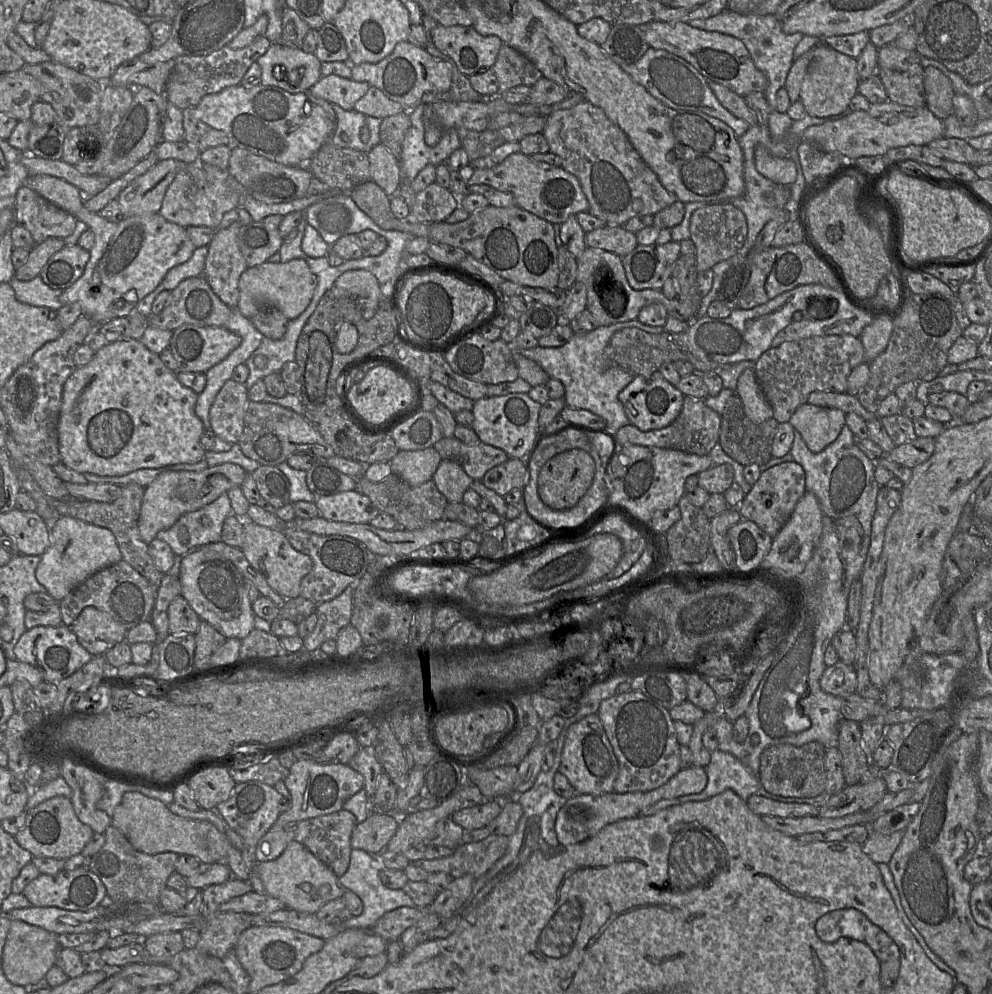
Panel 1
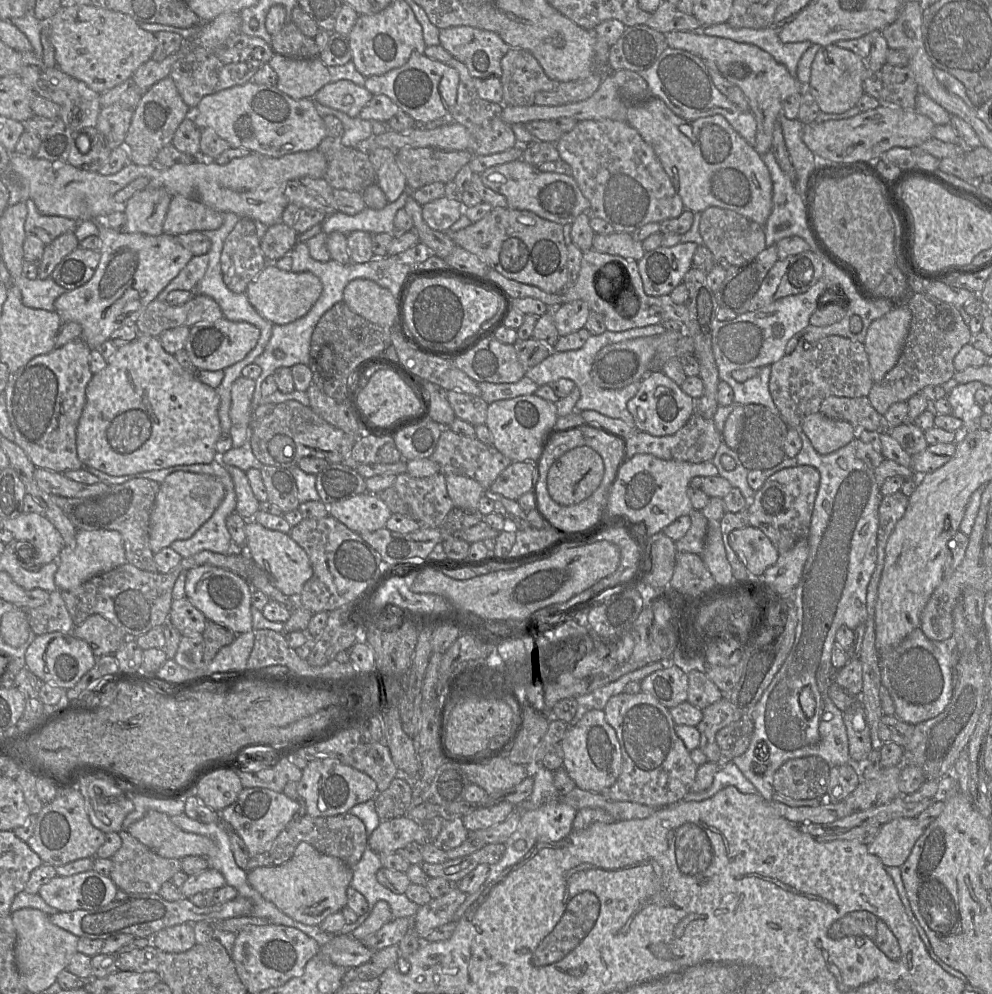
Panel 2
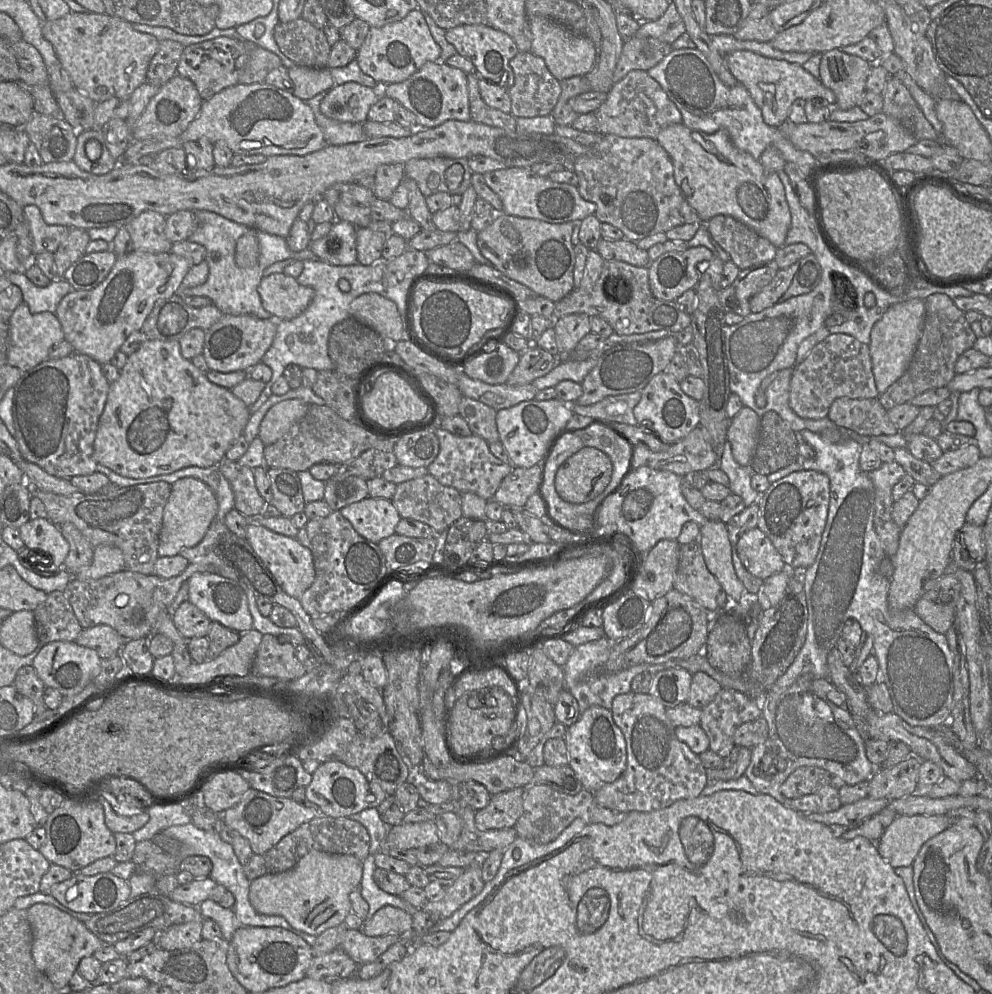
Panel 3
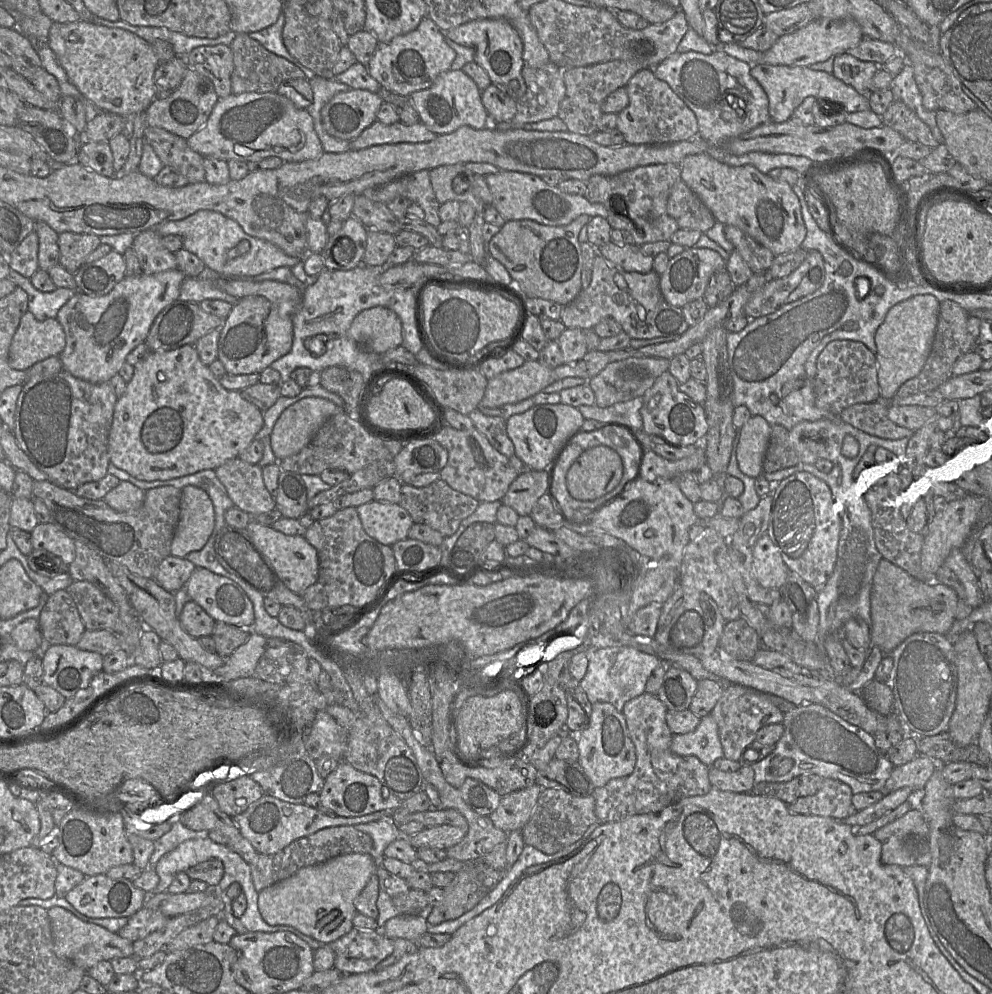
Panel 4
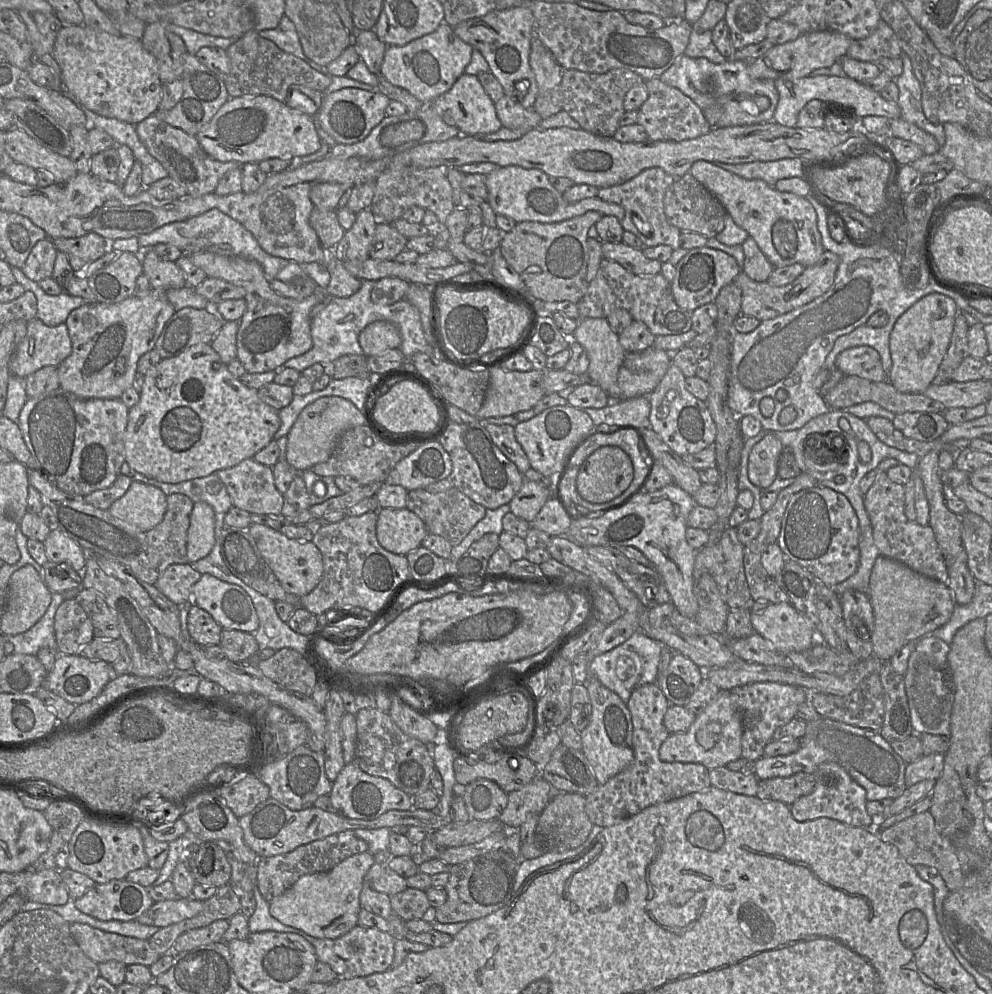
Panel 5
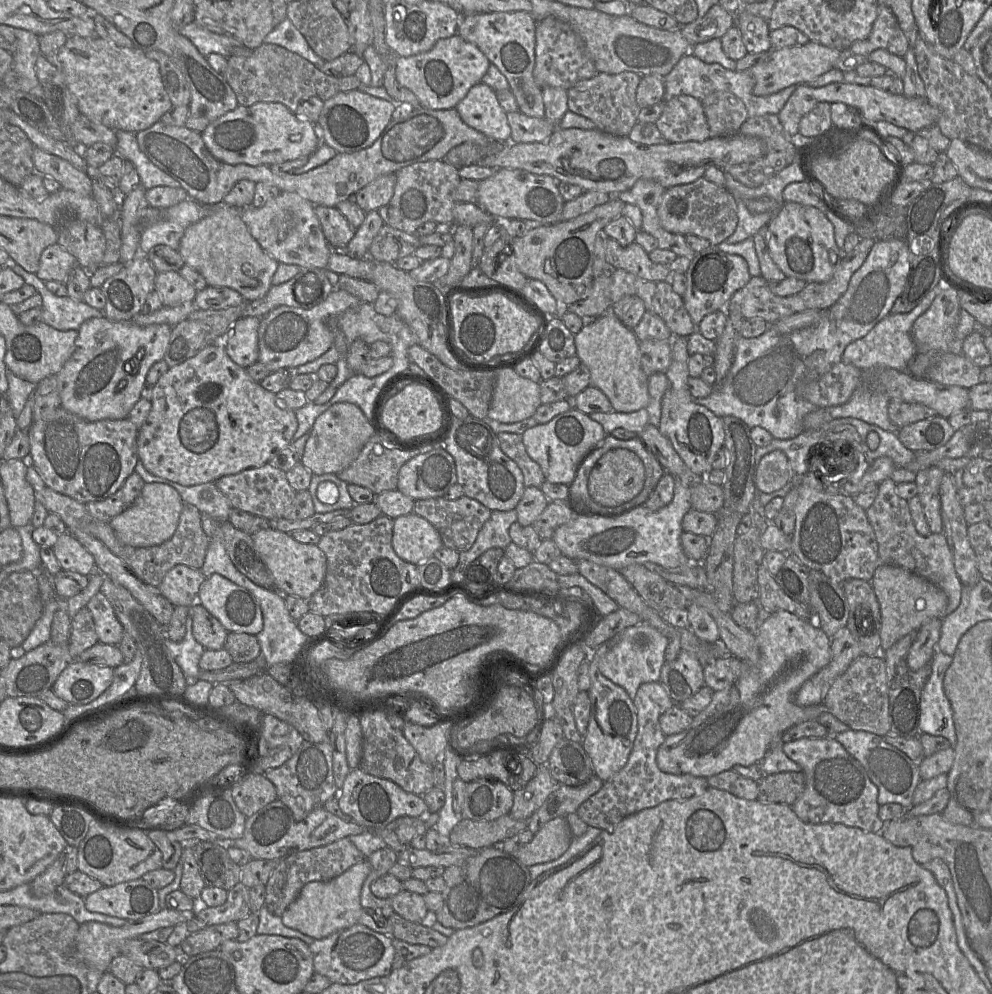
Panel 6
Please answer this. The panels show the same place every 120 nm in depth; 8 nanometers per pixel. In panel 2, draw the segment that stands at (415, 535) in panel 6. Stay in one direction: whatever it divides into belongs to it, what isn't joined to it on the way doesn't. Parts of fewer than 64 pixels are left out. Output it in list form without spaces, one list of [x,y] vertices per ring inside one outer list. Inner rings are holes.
[[[368,491],[325,505],[329,515],[355,533],[384,528],[392,514],[388,506],[376,494]]]

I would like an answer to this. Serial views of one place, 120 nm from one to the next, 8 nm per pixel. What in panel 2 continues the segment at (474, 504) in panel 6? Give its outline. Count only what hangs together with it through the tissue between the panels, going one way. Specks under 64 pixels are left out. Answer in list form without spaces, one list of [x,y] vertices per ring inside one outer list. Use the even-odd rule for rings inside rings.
[[[441,473],[423,478],[399,474],[393,487],[411,508],[412,519],[422,526],[440,527],[454,507],[447,492],[445,476]]]

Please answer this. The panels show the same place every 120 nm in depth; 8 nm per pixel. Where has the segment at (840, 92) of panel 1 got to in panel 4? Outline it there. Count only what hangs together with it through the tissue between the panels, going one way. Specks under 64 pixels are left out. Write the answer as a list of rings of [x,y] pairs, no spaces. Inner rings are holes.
[[[847,53],[833,58],[832,75],[862,95],[869,94],[869,83],[878,69],[871,61],[859,60]]]

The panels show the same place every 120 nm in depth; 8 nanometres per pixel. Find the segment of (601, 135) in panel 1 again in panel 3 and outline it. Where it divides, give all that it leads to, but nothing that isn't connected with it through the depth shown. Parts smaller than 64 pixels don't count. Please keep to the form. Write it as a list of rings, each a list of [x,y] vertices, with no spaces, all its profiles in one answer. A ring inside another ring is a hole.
[[[606,134],[599,142],[589,147],[584,155],[576,159],[573,171],[578,177],[577,189],[581,196],[597,206],[594,215],[601,223],[608,223],[620,229],[628,240],[637,242],[659,232],[665,233],[684,223],[680,213],[680,205],[684,196],[675,182],[671,158],[655,139],[626,138]]]

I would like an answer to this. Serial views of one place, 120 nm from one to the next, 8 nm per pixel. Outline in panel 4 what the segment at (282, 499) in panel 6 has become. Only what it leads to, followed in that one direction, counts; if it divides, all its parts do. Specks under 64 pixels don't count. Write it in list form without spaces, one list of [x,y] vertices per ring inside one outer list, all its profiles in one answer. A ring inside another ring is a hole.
[[[234,458],[215,470],[234,507],[248,514],[261,514],[275,508],[275,499],[263,482],[262,467]]]

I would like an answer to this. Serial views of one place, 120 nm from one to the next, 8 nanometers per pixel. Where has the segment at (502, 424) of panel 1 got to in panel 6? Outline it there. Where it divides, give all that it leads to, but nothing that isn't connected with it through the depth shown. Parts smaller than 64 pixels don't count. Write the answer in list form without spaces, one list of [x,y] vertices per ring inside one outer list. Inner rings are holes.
[[[574,407],[556,415],[547,423],[527,429],[522,434],[522,440],[528,455],[540,465],[546,480],[570,485],[581,462],[605,436],[606,433],[600,423]]]

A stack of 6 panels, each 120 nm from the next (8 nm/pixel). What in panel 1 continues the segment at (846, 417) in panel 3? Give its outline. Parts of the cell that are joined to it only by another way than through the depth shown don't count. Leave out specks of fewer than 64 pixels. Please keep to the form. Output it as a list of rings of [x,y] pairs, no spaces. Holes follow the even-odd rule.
[[[814,391],[809,394],[807,404],[836,408],[843,411],[845,414],[855,413],[866,422],[873,419],[880,419],[875,413],[867,411],[856,396],[847,393]]]

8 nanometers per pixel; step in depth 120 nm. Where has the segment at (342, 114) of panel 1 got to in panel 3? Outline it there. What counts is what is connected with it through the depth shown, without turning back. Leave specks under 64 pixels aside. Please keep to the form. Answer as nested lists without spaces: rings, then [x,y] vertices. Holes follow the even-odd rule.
[[[327,92],[319,93],[307,101],[311,107],[318,126],[324,133],[327,145],[345,145],[367,139],[363,124],[340,122],[326,117],[321,112],[321,101]]]

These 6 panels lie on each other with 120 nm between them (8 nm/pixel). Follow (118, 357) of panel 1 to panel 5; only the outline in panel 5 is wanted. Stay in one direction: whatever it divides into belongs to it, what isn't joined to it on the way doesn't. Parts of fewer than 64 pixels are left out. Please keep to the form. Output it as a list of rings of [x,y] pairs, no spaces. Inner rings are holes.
[[[197,344],[161,361],[143,377],[139,402],[129,409],[124,438],[125,464],[132,470],[164,483],[176,484],[227,469],[266,447],[280,427],[275,408],[264,403],[256,389],[241,383],[210,344]]]

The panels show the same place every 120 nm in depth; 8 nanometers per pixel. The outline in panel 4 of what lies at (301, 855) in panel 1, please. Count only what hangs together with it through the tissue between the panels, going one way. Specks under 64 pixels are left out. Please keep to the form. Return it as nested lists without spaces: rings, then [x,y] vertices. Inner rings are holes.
[[[348,853],[333,857],[323,863],[299,869],[292,876],[283,879],[258,893],[258,909],[266,923],[289,925],[322,944],[329,944],[353,928],[353,917],[357,913],[355,899],[375,872],[375,860],[369,853]]]

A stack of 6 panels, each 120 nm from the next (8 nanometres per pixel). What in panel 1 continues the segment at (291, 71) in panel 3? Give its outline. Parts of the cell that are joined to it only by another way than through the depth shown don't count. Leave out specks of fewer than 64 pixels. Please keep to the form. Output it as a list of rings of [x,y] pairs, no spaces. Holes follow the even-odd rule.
[[[273,42],[256,63],[262,70],[261,84],[276,86],[292,94],[310,90],[322,77],[322,62],[313,53],[283,42]],[[289,71],[293,71],[292,83],[285,79]]]

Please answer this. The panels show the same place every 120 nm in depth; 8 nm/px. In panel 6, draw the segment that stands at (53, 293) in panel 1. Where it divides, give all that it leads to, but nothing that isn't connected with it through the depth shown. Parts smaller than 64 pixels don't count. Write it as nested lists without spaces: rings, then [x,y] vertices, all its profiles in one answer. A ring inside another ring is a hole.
[[[11,258],[6,266],[21,276],[26,284],[33,286],[42,296],[42,322],[51,327],[59,331],[78,330],[85,321],[104,316],[102,311],[91,307],[84,301],[75,301],[68,296],[56,296],[47,289],[45,281],[38,278],[36,274],[24,270]]]

